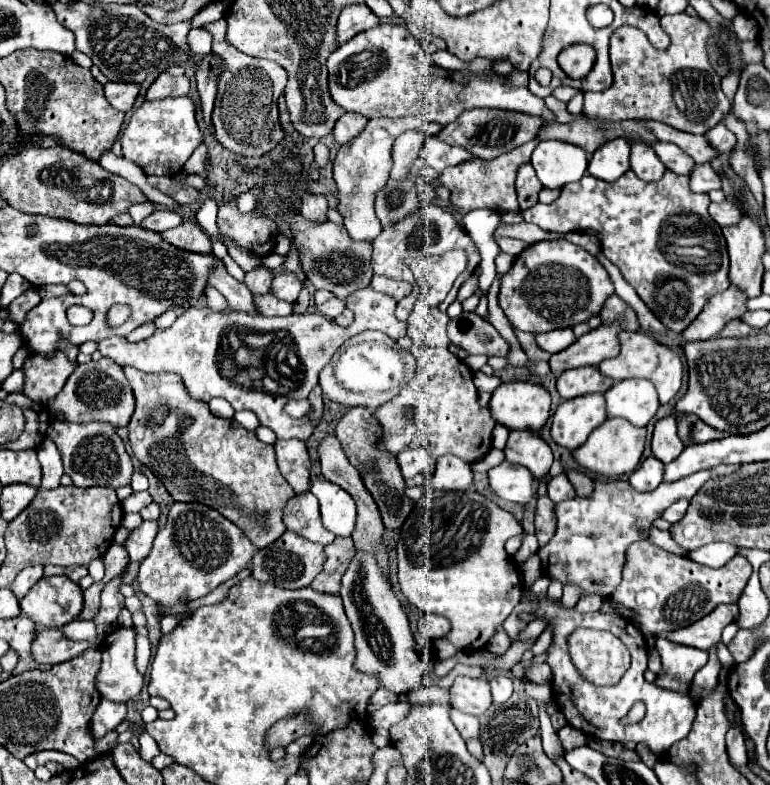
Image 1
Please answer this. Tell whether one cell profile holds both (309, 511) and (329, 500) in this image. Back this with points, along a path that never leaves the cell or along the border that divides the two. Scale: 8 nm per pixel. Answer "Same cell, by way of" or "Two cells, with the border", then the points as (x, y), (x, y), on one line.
Two cells, with the border (310, 490), (318, 499), (322, 524), (325, 526), (325, 529), (331, 531), (336, 537)

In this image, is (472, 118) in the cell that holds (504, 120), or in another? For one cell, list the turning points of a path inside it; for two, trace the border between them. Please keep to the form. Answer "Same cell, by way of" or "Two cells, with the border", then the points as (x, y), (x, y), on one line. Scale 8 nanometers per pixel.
Same cell, by way of (489, 117)

